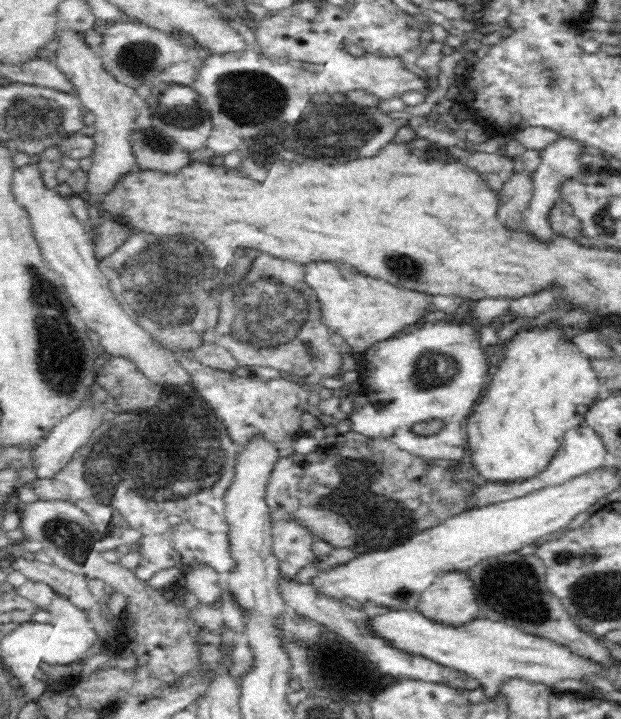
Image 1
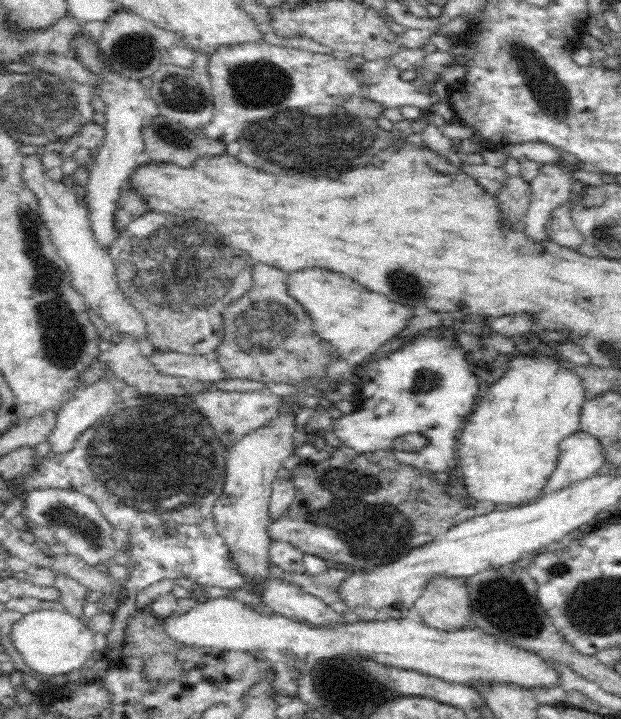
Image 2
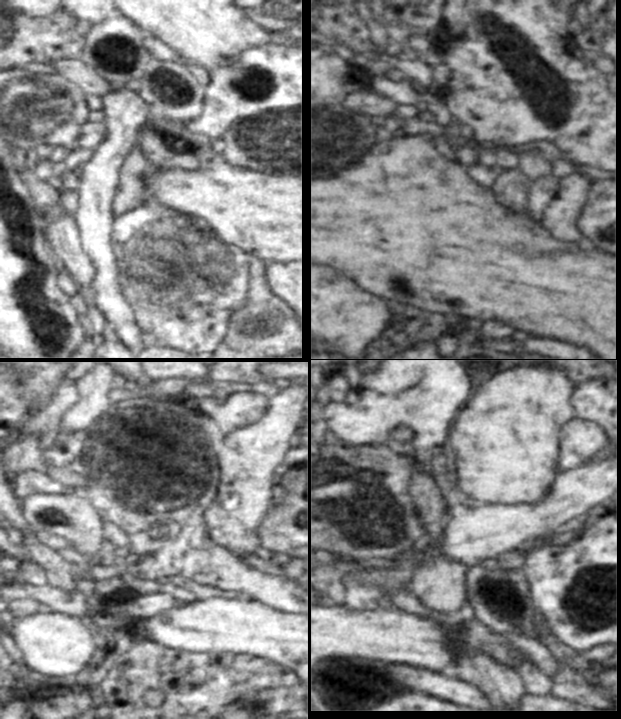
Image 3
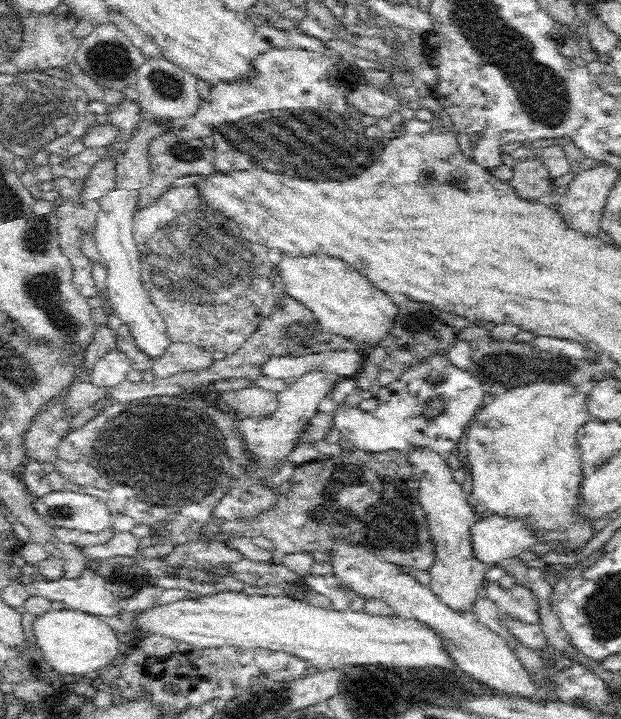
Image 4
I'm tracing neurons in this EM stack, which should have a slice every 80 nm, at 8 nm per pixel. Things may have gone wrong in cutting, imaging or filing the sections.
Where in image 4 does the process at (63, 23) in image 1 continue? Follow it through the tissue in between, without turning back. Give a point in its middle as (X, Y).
(89, 6)

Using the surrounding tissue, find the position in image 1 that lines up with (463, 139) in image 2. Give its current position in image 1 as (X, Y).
(469, 126)

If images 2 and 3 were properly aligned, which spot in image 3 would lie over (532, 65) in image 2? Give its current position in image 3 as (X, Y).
(527, 64)

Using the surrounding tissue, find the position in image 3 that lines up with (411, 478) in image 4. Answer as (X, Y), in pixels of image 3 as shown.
(395, 471)

